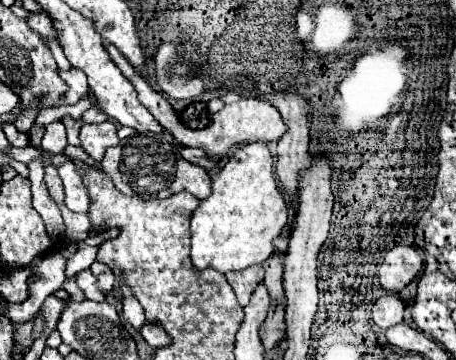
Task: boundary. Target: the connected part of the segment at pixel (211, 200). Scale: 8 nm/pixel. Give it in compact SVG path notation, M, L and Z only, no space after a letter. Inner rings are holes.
M249 143L237 149L213 177L211 189L211 195L199 203L191 217L193 271L201 273L211 267L225 275L269 259L273 239L287 225L287 205L273 179L269 149L263 143Z

